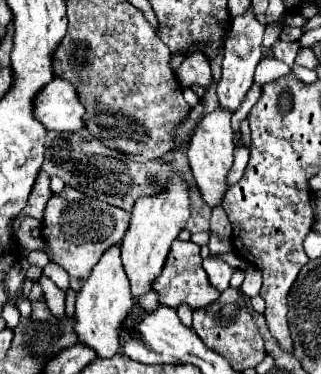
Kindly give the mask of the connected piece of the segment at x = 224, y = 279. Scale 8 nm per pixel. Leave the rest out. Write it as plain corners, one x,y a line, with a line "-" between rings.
208,255
202,261
202,267
210,279
210,283
220,291
220,289
228,289
230,285
230,277
234,273
234,269
220,257
220,255

